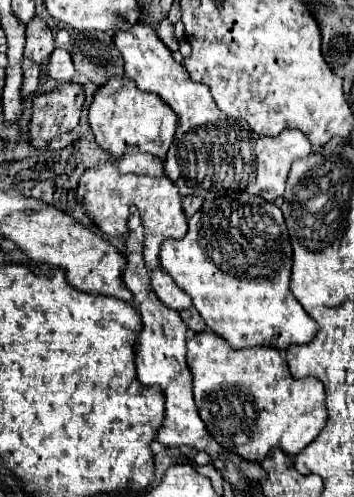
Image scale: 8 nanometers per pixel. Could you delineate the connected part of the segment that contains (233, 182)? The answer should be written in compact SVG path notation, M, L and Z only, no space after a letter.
M136 22L128 30L114 32L114 44L124 58L124 74L146 92L158 94L178 116L178 130L166 156L166 176L178 186L180 196L216 198L216 192L242 190L274 202L284 194L286 176L294 158L312 152L310 140L298 130L284 130L276 138L242 128L222 114L204 84L190 80L186 68L172 58L170 48L148 24Z

